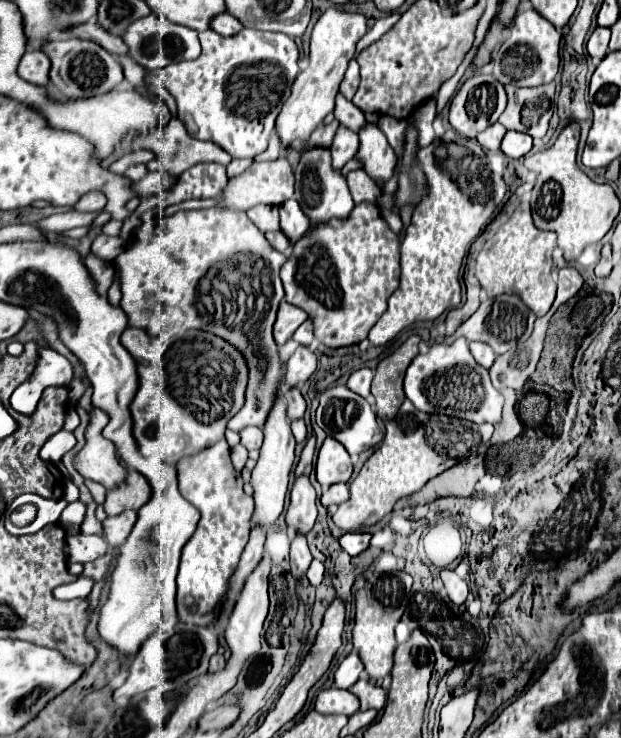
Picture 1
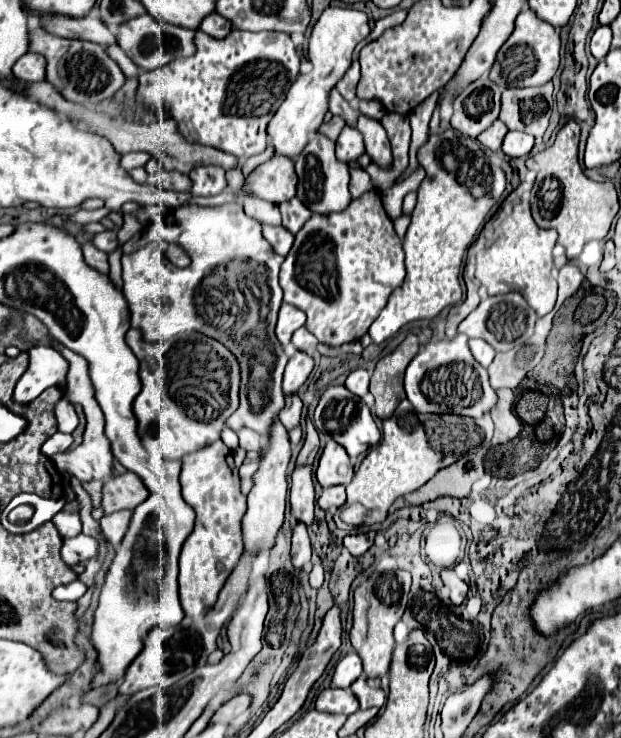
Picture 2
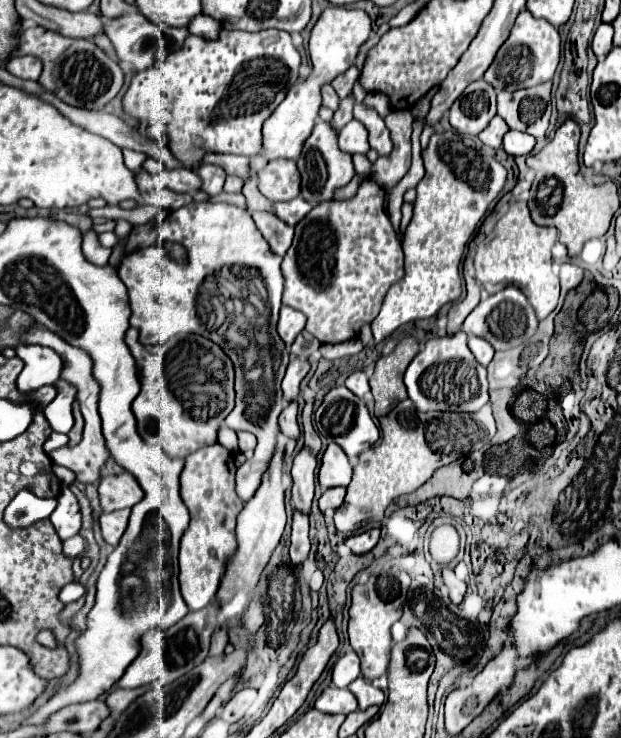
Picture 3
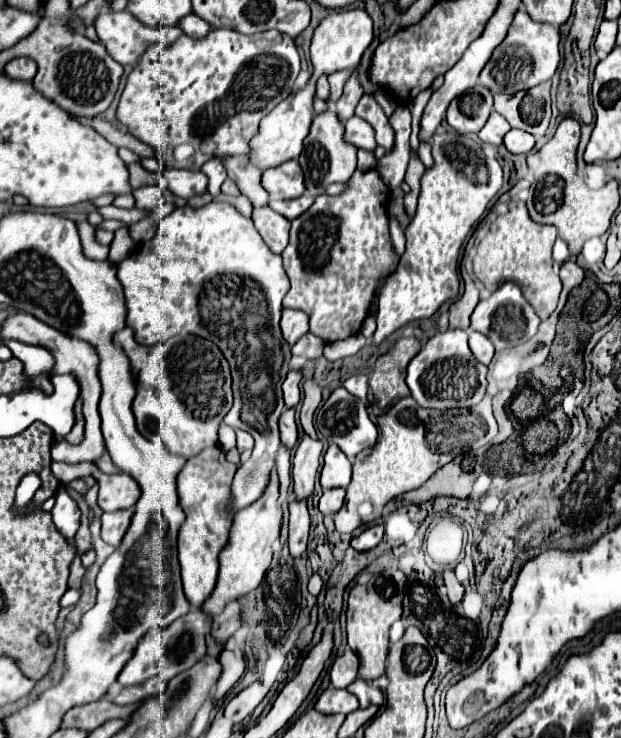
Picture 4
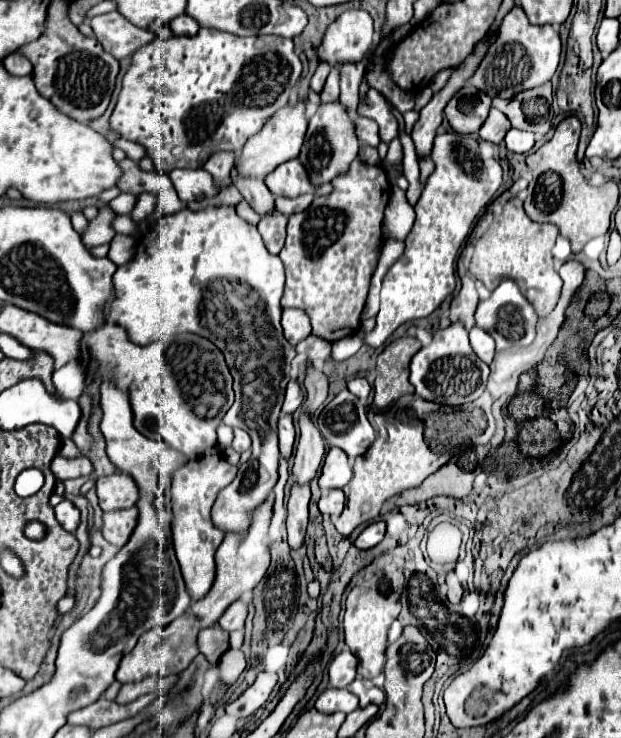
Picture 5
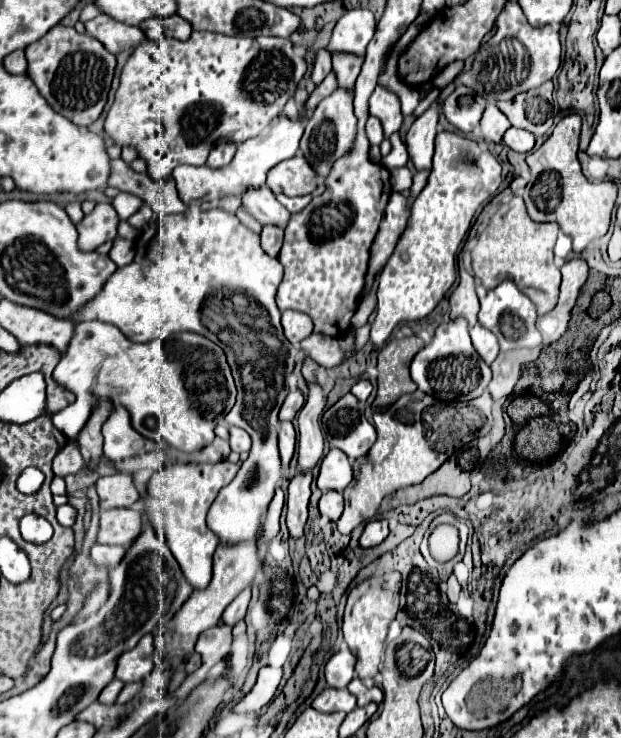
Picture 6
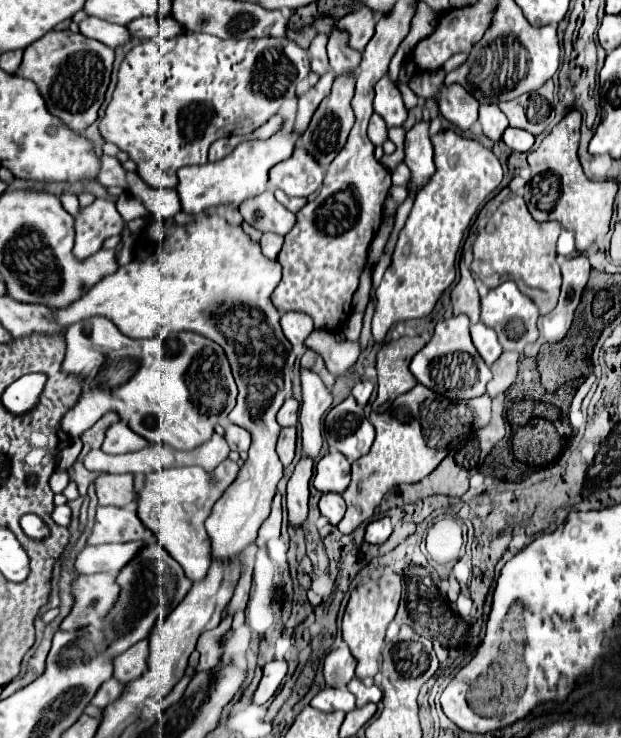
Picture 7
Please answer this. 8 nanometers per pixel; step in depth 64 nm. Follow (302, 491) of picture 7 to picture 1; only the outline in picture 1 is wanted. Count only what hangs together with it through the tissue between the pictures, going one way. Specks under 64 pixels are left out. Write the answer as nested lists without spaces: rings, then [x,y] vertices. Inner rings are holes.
[[[298,534],[290,546],[291,573],[296,580],[300,580],[306,574],[310,560],[312,560],[312,556],[310,556],[310,550],[306,546],[306,536]]]

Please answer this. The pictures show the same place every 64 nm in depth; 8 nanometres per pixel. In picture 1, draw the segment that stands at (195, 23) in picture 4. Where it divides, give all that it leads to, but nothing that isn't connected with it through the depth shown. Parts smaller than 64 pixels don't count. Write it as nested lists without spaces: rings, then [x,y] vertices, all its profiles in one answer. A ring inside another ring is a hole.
[[[220,14],[212,20],[212,30],[222,34],[222,36],[234,36],[236,32],[244,30],[244,26],[232,14]]]

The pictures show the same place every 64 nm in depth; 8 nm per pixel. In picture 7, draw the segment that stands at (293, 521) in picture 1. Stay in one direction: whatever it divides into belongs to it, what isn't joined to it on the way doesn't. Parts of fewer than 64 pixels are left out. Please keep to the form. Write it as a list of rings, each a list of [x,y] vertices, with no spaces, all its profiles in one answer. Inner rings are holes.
[[[300,370],[302,374],[302,406],[300,406],[300,426],[302,426],[302,454],[310,460],[318,460],[322,448],[322,416],[330,410],[332,394],[322,384],[322,380],[312,370]]]

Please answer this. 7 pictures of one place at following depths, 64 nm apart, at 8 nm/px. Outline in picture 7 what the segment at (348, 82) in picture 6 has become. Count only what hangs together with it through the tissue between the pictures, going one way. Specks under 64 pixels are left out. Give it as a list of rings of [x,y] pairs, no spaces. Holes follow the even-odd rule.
[[[336,28],[328,40],[328,58],[330,58],[330,68],[338,76],[340,72],[356,72],[362,60],[360,52],[346,46],[346,34],[340,34]]]

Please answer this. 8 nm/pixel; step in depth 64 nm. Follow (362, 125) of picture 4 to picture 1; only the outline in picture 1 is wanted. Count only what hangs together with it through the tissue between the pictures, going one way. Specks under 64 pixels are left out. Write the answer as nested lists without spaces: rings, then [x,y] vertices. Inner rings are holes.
[[[340,126],[336,136],[334,136],[334,142],[330,146],[330,154],[332,154],[332,168],[340,170],[348,160],[354,158],[358,150],[358,134]]]

